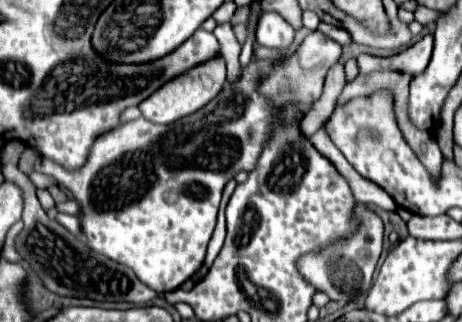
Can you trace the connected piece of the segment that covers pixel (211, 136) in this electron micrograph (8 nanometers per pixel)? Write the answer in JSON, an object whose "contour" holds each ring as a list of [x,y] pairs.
{"contour":[[[254,60],[250,62],[246,68],[242,68],[242,78],[236,82],[236,84],[228,84],[224,88],[224,92],[220,92],[220,96],[216,96],[216,100],[208,102],[204,108],[200,108],[200,112],[192,114],[192,116],[186,116],[184,120],[178,120],[174,124],[168,124],[168,126],[158,126],[158,124],[152,124],[144,118],[138,118],[138,120],[132,120],[132,122],[126,122],[122,126],[116,126],[114,130],[102,134],[96,138],[96,142],[92,144],[90,148],[90,154],[88,154],[88,160],[84,166],[80,166],[78,170],[66,170],[58,164],[54,164],[52,160],[39,156],[34,162],[34,170],[40,170],[42,174],[46,176],[52,176],[56,178],[58,186],[64,186],[66,190],[72,192],[74,200],[78,202],[80,206],[80,226],[82,226],[82,234],[86,236],[86,244],[88,248],[92,248],[94,252],[100,252],[104,256],[108,256],[110,260],[116,260],[124,266],[130,266],[136,276],[148,284],[152,290],[156,292],[170,292],[170,290],[176,290],[182,282],[186,282],[204,262],[204,256],[206,256],[206,246],[208,246],[208,240],[214,232],[214,226],[216,226],[216,214],[218,214],[218,206],[220,206],[220,196],[222,196],[222,188],[224,184],[234,178],[234,174],[238,174],[240,170],[246,170],[250,172],[254,166],[256,166],[256,160],[260,156],[260,148],[264,144],[264,138],[268,136],[268,130],[276,124],[276,112],[272,108],[266,108],[266,100],[256,92],[256,82],[258,82],[258,76],[260,72],[268,72],[268,68],[272,68],[274,60]]]}

